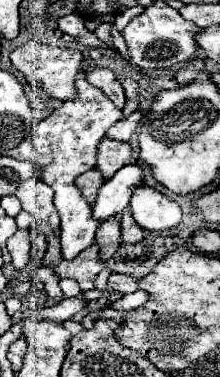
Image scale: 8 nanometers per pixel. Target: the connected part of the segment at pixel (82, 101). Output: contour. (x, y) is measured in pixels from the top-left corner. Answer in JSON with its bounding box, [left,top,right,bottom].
[32,72,122,260]

